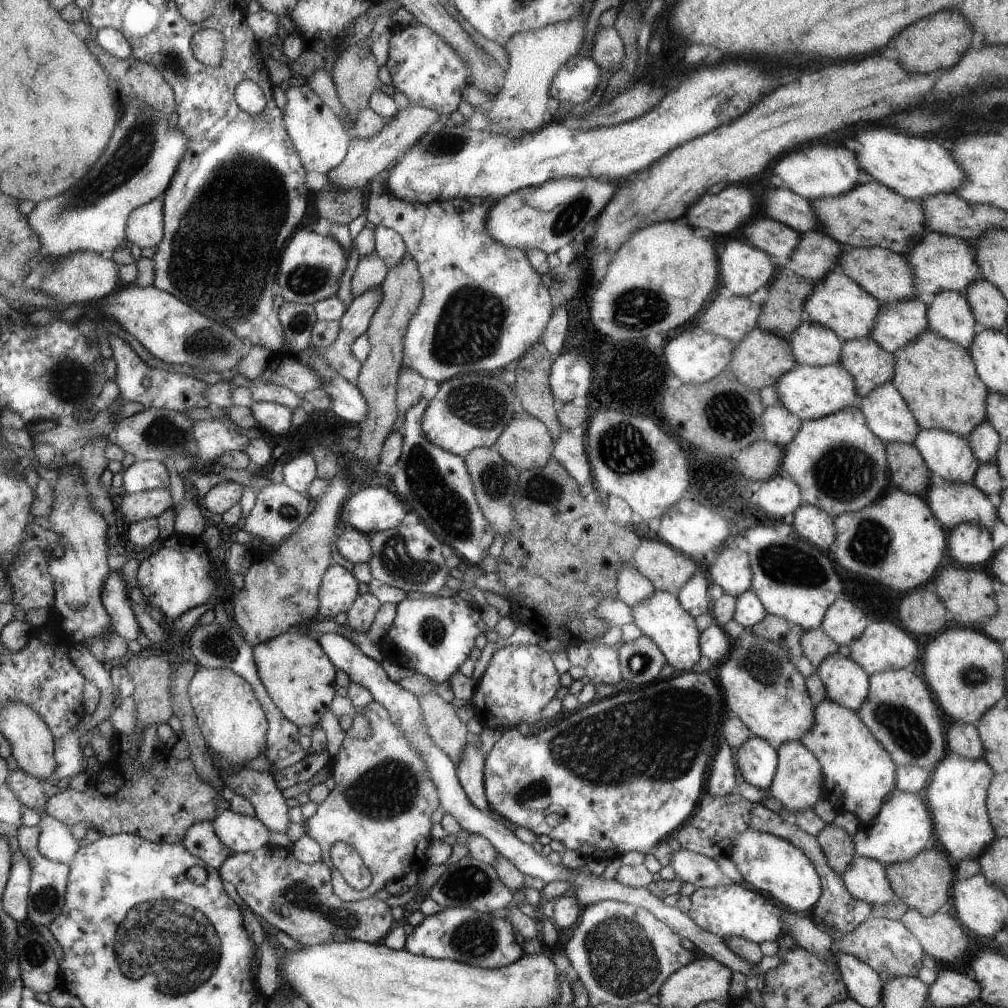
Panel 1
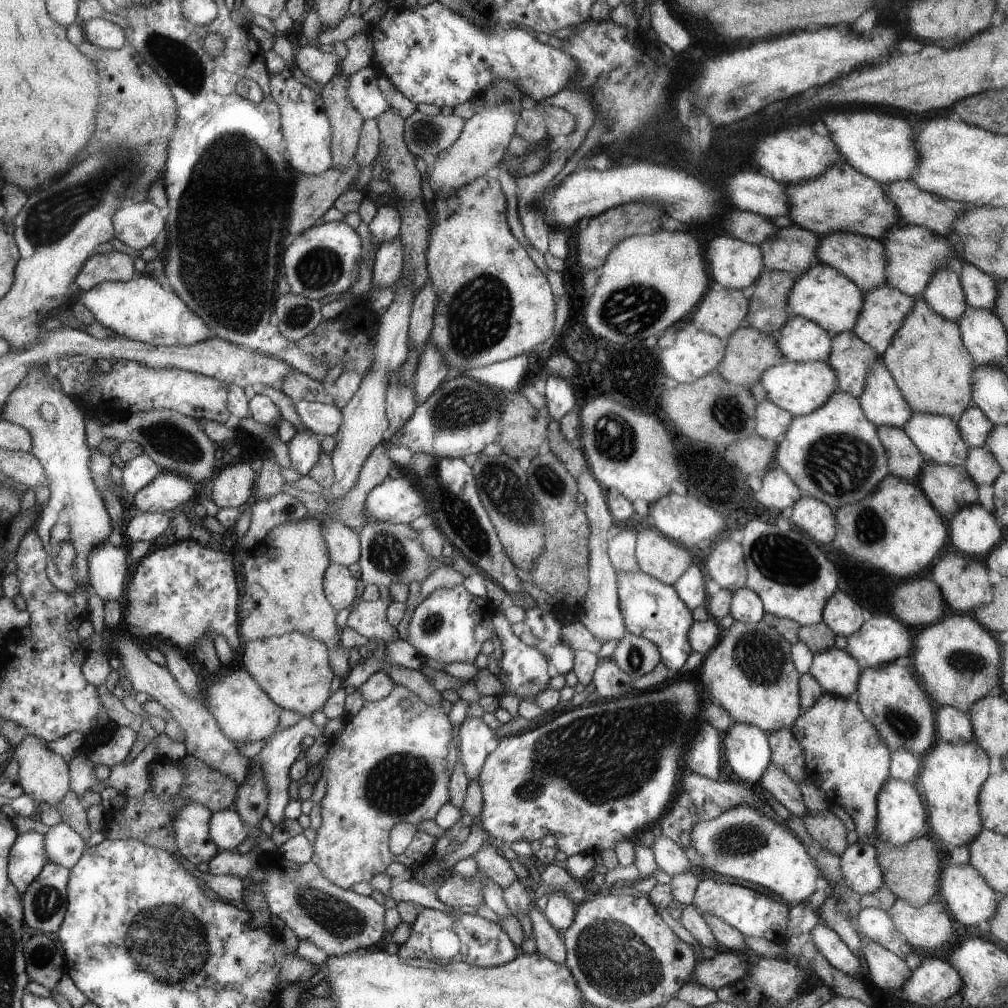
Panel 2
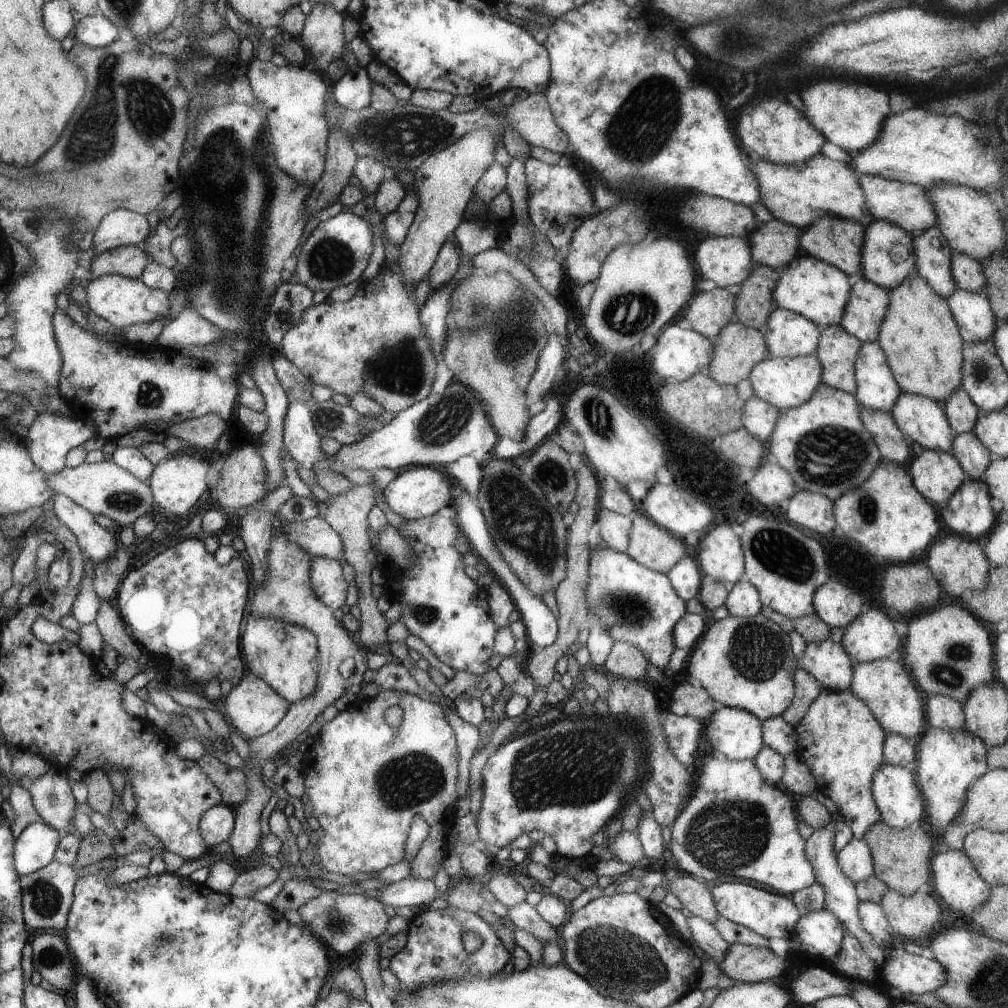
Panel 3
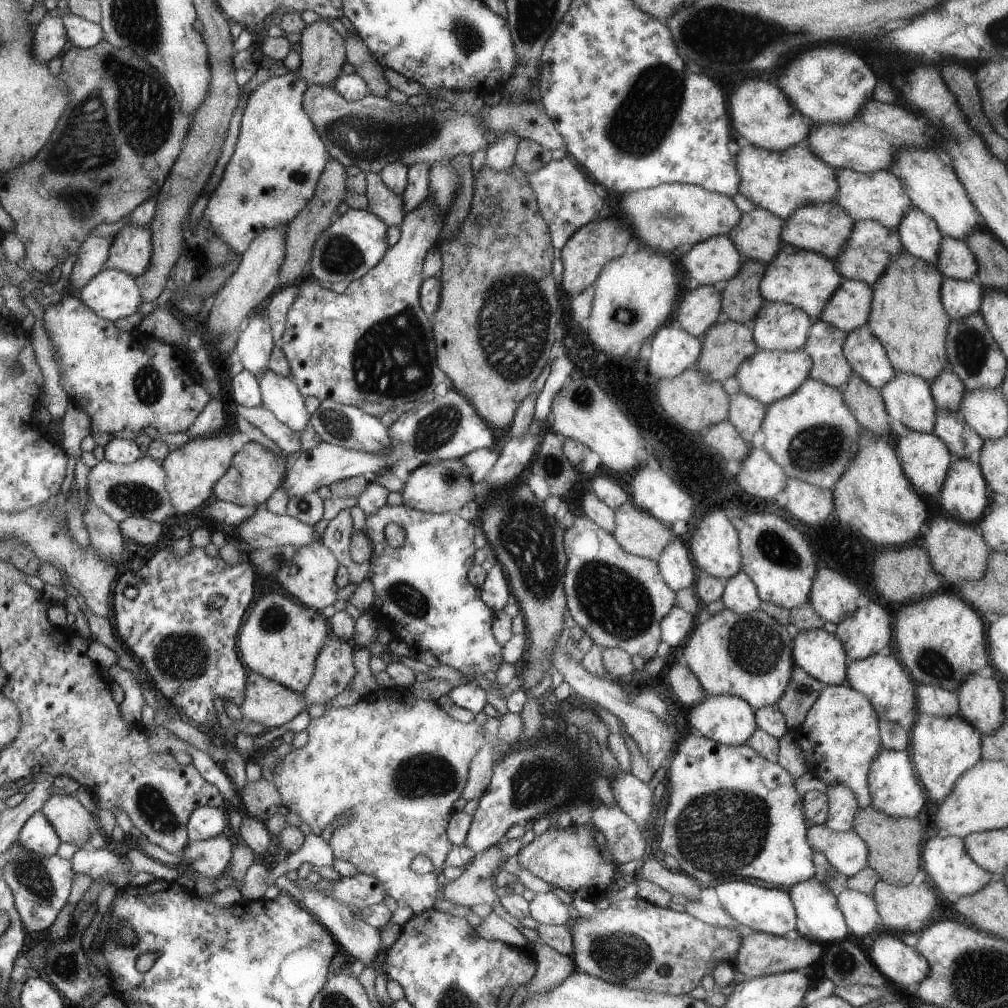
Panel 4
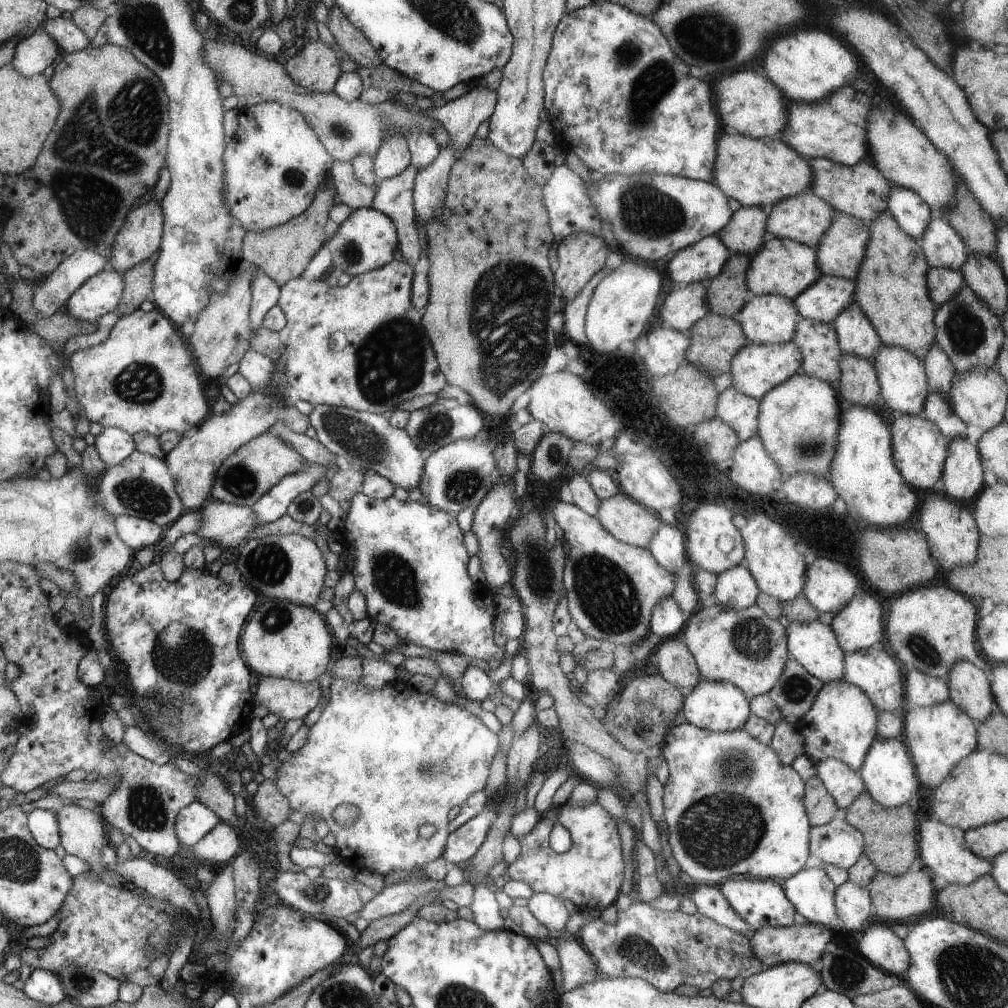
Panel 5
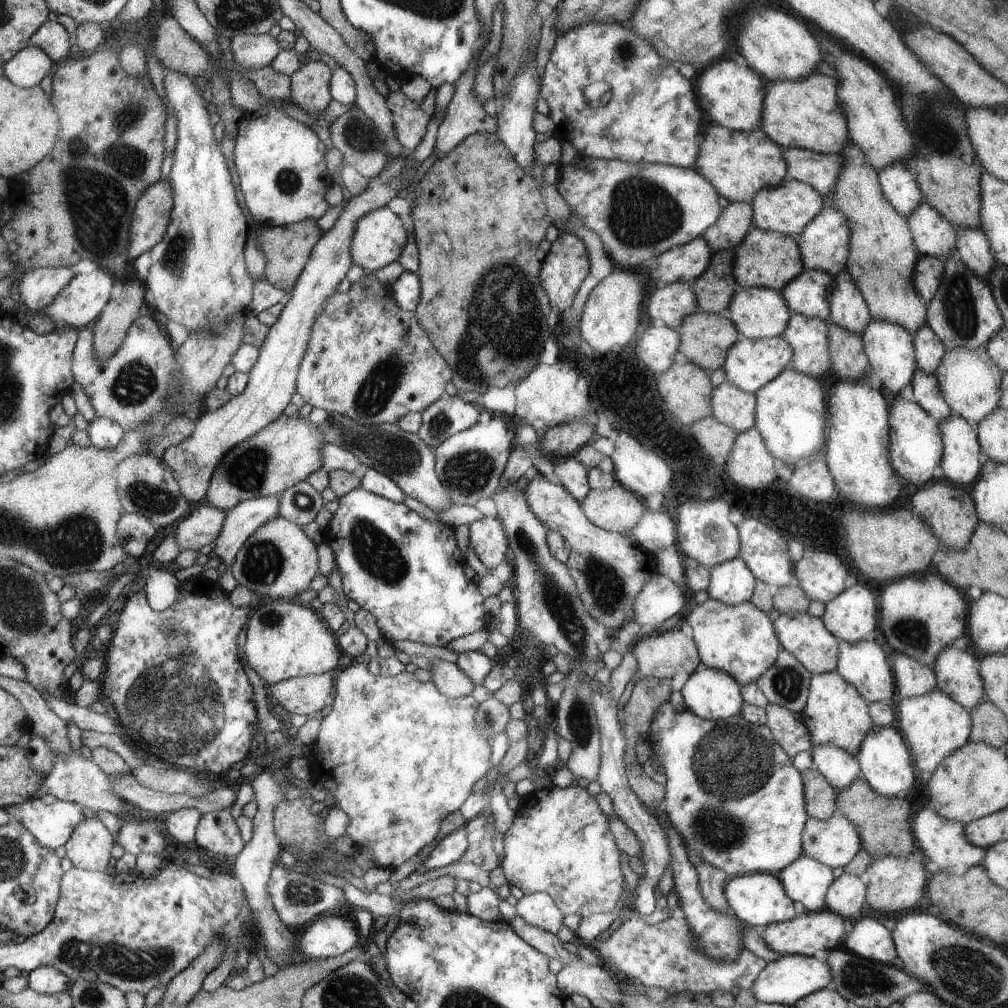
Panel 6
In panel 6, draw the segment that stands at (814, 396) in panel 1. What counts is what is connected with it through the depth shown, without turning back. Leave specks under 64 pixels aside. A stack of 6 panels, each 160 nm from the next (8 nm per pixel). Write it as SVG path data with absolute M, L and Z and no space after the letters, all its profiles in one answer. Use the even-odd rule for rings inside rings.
M782 335L763 339L742 337L729 349L721 368L724 368L725 380L740 390L755 393L763 384L770 382L778 373L790 368L794 350Z

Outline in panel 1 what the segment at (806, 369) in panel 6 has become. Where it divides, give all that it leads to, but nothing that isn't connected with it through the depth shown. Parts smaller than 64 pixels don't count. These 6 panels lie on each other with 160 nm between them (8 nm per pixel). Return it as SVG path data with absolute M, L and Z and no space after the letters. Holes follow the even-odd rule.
M866 337L844 342L839 364L854 376L856 392L862 398L876 386L892 381L894 360L894 355L883 350L872 338Z

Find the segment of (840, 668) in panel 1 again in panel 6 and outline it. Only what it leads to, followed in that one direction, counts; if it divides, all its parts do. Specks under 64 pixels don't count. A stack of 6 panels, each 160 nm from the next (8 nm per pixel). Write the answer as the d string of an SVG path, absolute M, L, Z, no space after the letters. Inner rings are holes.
M787 612L782 613L773 623L776 638L782 648L793 654L798 659L798 662L813 675L821 675L836 670L840 640L828 632L820 617L811 616L807 612Z

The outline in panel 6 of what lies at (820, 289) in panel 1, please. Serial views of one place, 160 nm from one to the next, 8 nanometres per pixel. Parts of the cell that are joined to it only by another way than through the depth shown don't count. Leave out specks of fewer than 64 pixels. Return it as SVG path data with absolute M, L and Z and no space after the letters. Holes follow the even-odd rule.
M753 226L745 239L732 250L735 252L732 274L742 288L771 288L781 292L787 282L804 271L797 238L778 231L765 231Z

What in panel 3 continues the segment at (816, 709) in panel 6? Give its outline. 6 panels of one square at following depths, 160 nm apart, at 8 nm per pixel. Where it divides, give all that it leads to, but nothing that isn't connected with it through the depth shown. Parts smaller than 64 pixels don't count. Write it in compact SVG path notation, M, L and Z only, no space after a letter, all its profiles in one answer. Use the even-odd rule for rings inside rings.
M822 689L794 728L799 736L798 755L810 767L817 789L834 801L839 814L852 829L853 836L862 839L867 828L881 819L873 799L871 780L878 767L885 762L883 742L886 732L882 725L866 703L852 691Z

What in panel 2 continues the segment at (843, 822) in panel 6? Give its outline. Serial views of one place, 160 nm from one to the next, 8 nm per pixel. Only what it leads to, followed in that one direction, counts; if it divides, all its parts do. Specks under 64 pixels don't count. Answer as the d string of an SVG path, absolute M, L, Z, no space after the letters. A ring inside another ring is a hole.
M874 844L848 845L840 857L843 880L854 894L862 896L884 886Z

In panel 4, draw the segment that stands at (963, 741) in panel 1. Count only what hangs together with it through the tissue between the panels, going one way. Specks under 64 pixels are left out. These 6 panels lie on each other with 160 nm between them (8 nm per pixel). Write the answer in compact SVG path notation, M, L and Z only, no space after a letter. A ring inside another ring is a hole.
M915 684L917 711L930 716L952 716L959 715L959 701L957 692L950 692L944 688L936 688L928 684Z

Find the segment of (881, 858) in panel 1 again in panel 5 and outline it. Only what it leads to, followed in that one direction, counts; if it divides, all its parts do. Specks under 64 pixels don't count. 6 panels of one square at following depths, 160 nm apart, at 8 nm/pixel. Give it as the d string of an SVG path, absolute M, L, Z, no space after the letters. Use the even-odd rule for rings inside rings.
M877 737L874 739L858 772L865 790L886 808L908 804L910 799L915 798L920 786L910 753L902 738L882 739Z

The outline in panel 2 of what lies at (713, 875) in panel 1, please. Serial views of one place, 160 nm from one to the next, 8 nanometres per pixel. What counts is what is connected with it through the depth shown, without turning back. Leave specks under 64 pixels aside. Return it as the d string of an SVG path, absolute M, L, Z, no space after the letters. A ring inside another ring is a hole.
M664 834L654 839L651 849L659 870L667 872L670 876L698 870L692 867L682 847Z

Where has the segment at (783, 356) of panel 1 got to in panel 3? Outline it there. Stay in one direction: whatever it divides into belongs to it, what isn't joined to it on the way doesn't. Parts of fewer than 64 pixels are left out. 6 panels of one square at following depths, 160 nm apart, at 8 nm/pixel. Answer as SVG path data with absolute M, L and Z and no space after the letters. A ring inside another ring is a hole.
M731 321L718 333L713 344L713 355L705 371L718 384L736 385L744 378L748 378L751 368L762 360L770 357L765 338L758 329L748 328L738 321Z

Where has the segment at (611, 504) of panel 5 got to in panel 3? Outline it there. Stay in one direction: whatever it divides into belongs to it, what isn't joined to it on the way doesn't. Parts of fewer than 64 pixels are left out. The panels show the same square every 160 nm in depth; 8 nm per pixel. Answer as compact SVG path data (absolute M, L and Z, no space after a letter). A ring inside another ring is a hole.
M639 509L631 514L633 524L629 532L628 556L649 569L667 572L687 555L683 540L658 526Z

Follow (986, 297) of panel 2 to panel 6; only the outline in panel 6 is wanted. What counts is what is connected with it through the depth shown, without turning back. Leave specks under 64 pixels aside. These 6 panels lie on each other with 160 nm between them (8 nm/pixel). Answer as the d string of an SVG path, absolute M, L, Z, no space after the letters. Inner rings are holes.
M926 201L919 204L912 215L907 216L907 221L920 256L944 260L954 254L956 228Z

